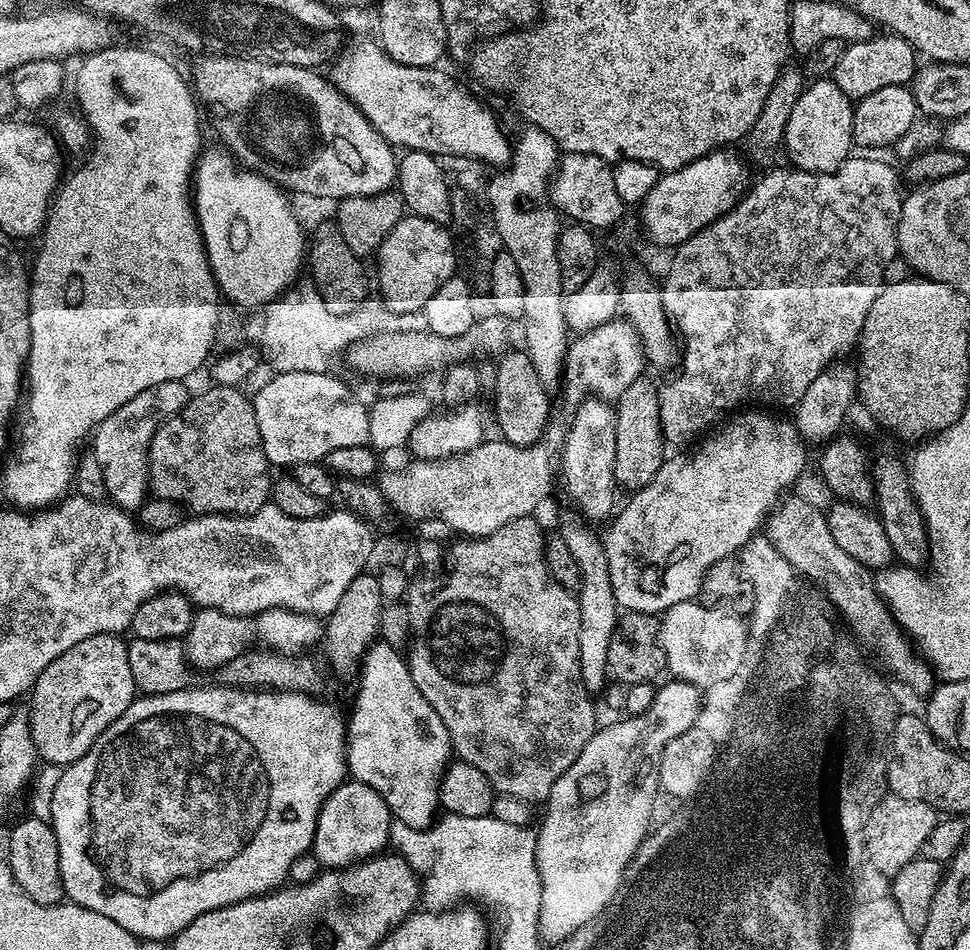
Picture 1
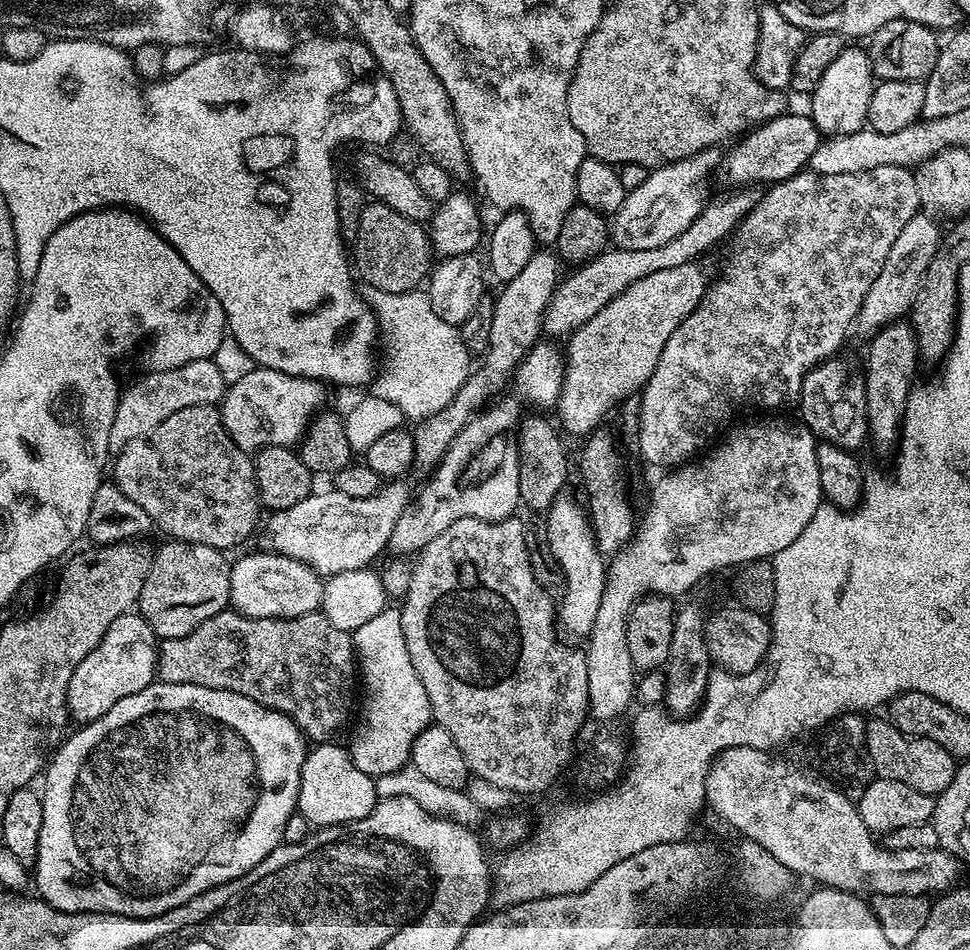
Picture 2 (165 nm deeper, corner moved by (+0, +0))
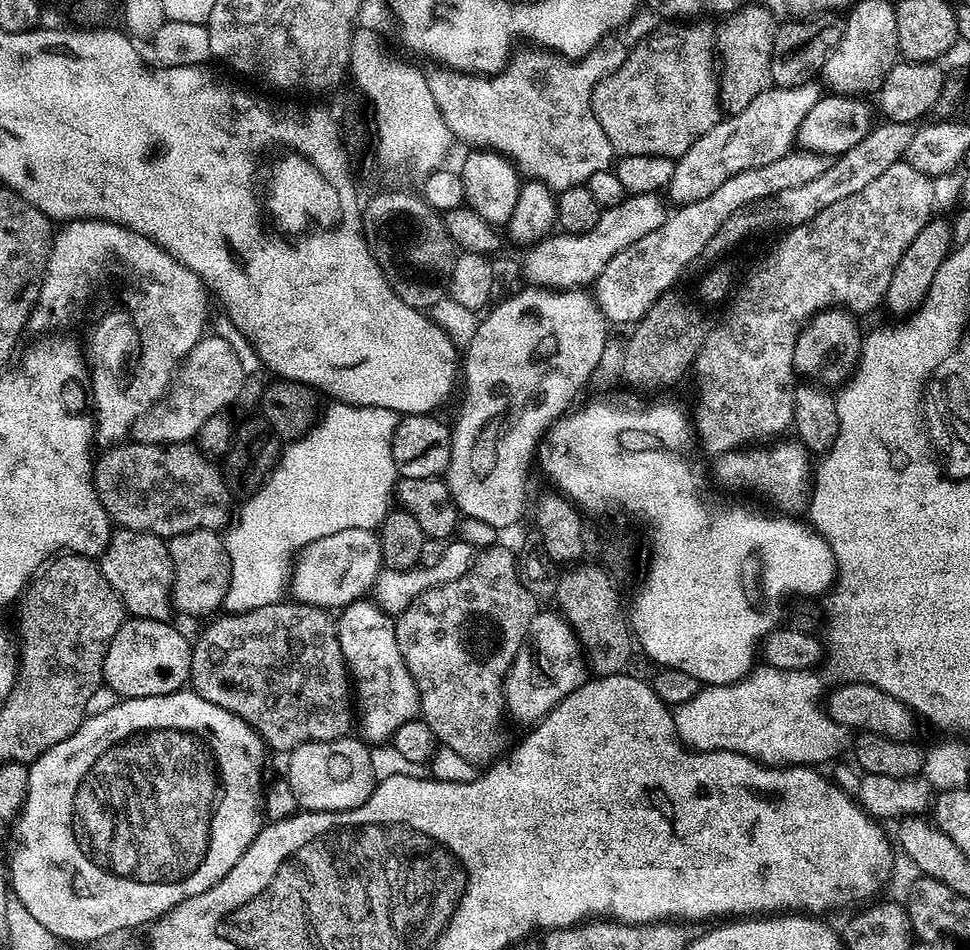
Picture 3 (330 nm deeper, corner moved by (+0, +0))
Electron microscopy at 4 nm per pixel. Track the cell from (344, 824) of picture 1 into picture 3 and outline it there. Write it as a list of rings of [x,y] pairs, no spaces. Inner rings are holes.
[[[345,738],[310,742],[292,749],[286,779],[299,807],[309,812],[345,812],[362,806],[377,786],[376,775],[370,766],[372,748],[363,739]]]

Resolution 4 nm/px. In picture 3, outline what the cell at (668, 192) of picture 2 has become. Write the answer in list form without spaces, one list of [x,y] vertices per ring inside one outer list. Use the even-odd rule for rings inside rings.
[[[816,82],[794,88],[770,86],[758,94],[746,110],[725,115],[714,130],[702,134],[702,138],[698,138],[698,142],[676,160],[674,178],[670,178],[666,189],[667,199],[672,199],[676,206],[693,204],[706,198],[706,194],[714,194],[722,182],[734,178],[734,174],[742,174],[742,170],[754,170],[778,162],[778,158],[793,151],[802,118],[810,114],[821,95],[821,85]]]

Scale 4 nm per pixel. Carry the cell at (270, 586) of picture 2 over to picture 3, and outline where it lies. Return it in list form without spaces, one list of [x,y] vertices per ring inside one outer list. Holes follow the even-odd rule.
[[[367,527],[338,530],[338,534],[318,538],[299,549],[296,558],[296,565],[290,568],[291,599],[325,610],[339,610],[361,599],[371,589],[384,562],[380,537]]]

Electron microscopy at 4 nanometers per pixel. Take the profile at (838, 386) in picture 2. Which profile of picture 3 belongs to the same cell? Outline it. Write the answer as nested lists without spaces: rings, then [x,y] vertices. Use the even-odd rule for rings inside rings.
[[[835,306],[813,316],[798,334],[798,342],[794,346],[792,367],[797,377],[815,378],[824,386],[832,386],[828,385],[832,383],[840,386],[852,378],[860,365],[862,347],[862,331],[856,325],[856,320],[853,313]]]

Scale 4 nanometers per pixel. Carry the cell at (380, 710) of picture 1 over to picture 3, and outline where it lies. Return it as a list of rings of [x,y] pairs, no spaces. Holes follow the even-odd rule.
[[[364,598],[339,609],[335,621],[344,663],[348,666],[354,685],[359,735],[369,745],[383,745],[391,741],[398,726],[406,726],[406,722],[417,719],[420,710],[416,683],[402,658],[402,650],[398,650],[396,621],[389,613]]]

